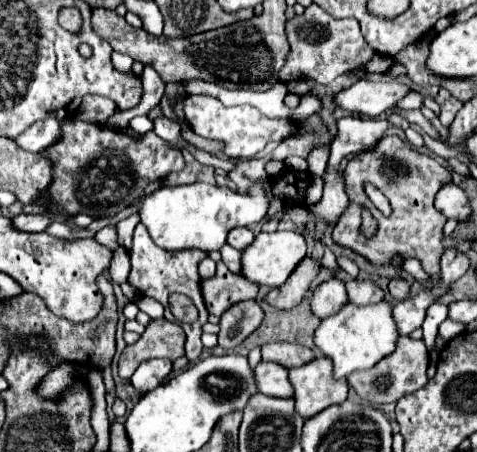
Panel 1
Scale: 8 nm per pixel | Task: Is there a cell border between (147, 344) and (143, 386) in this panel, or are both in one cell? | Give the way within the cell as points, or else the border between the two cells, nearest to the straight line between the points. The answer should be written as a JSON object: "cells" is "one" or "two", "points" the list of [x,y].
{"cells":"two","points":[[130,379],[139,367],[139,364],[142,364],[145,360],[164,358],[172,363]]}

